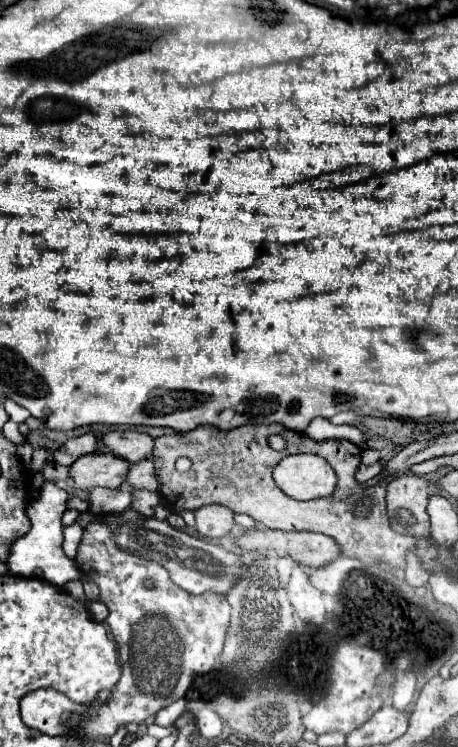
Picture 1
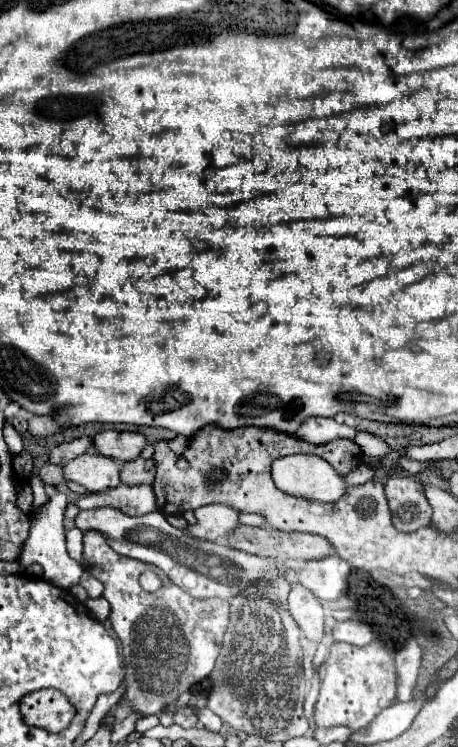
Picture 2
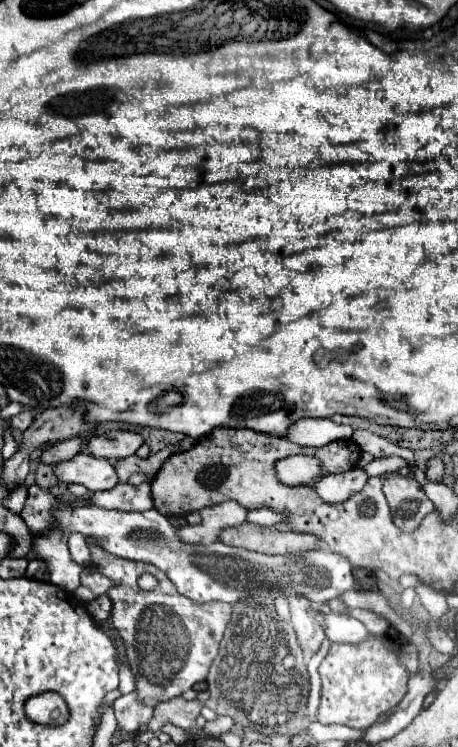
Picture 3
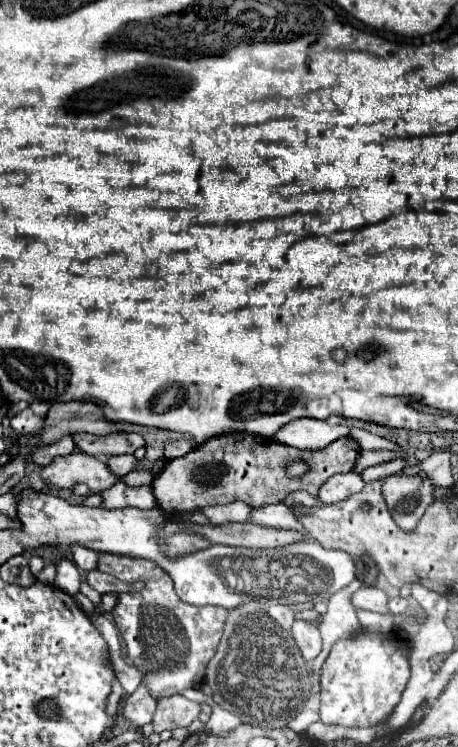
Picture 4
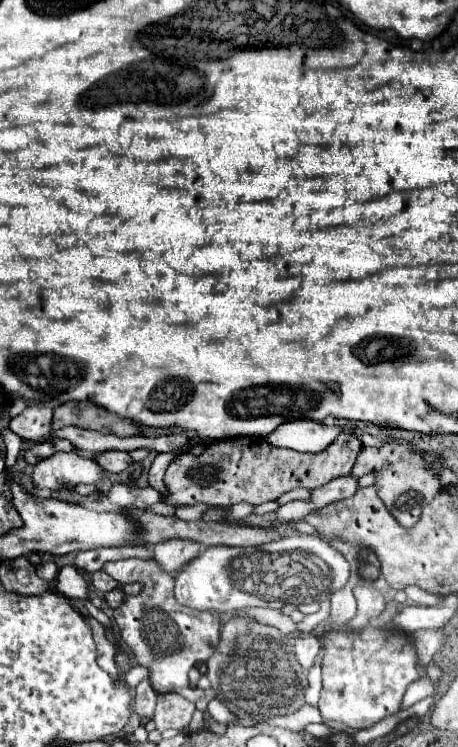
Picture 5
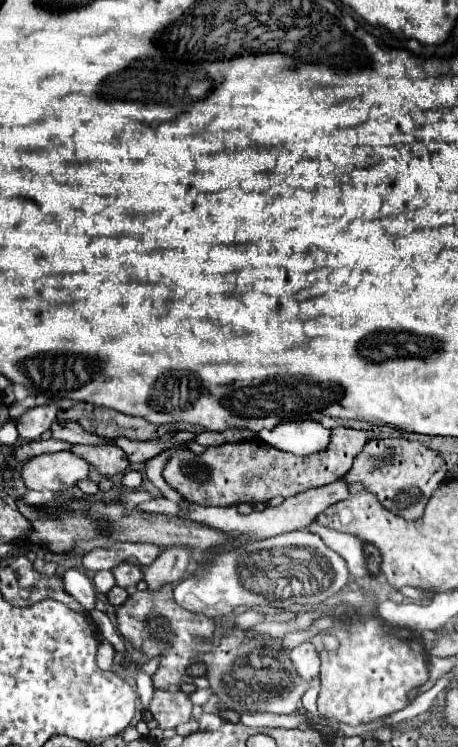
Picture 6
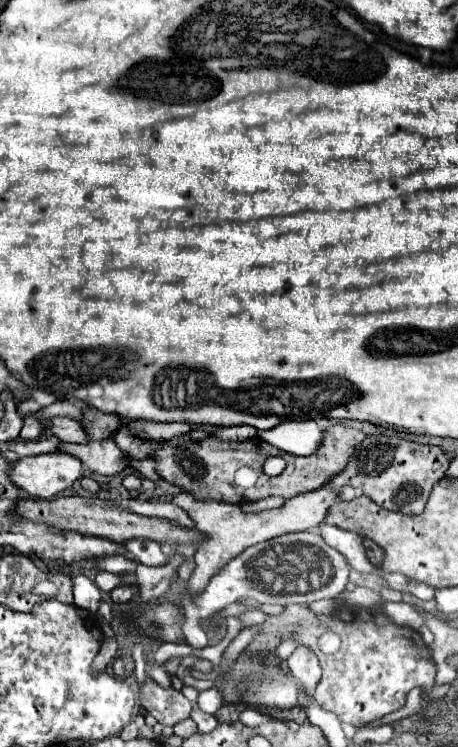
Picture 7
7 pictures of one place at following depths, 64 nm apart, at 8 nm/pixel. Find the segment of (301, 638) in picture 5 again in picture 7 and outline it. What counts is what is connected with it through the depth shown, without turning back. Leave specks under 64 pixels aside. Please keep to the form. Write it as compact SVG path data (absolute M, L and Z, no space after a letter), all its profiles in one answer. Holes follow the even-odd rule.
M306 646L296 648L290 654L290 658L286 660L286 666L290 668L290 674L302 684L304 690L312 690L320 682L320 664L318 664L318 658Z

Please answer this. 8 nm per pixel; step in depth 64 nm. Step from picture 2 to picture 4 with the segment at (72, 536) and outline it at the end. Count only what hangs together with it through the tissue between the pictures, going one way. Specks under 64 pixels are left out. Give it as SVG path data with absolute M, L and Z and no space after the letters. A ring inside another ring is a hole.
M72 544L70 550L72 550L74 562L80 570L94 570L96 568L96 560L98 560L96 552L92 552L92 550L88 550L86 546L80 546L80 544Z

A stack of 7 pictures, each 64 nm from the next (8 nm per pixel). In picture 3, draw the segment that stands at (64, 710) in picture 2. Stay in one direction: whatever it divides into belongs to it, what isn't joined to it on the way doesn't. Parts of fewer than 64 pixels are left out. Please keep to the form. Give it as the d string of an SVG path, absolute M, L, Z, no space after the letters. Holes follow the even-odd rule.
M56 692L38 694L36 698L28 698L24 704L26 716L30 722L46 724L46 726L60 726L68 720L68 706L64 698L60 698Z

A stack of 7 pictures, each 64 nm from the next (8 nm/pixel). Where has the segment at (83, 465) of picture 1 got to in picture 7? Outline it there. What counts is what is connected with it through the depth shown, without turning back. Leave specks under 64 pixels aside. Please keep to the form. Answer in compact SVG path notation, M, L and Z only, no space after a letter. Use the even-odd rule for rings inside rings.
M52 452L18 460L10 472L10 478L26 494L50 498L80 480L82 470L82 462L76 456Z

